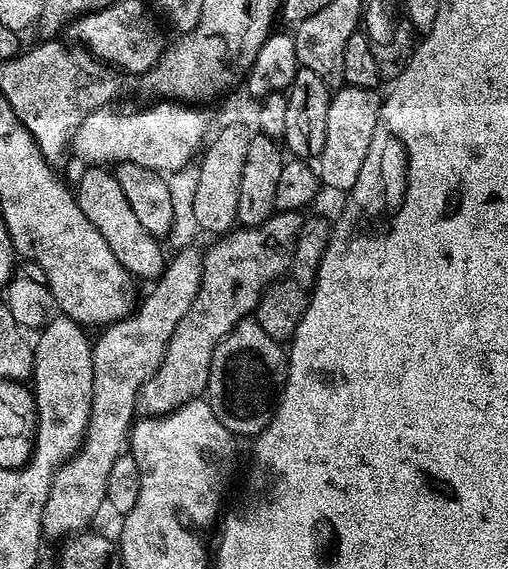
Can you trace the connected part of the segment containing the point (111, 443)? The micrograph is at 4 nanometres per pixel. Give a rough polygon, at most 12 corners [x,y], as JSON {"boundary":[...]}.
{"boundary":[[203,251],[171,257],[129,318],[92,345],[82,447],[54,472],[42,532],[65,539],[106,506],[138,390],[196,300]]}

